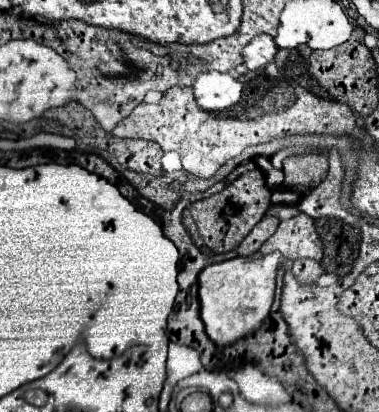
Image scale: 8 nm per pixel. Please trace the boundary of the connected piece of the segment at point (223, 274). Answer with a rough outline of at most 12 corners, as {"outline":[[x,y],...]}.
{"outline":[[282,255],[208,265],[200,315],[226,347],[270,315]]}

